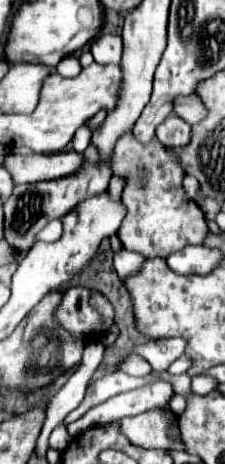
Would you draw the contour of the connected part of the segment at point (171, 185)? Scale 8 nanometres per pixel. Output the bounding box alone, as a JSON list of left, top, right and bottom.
[112,133,208,259]

